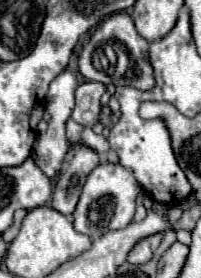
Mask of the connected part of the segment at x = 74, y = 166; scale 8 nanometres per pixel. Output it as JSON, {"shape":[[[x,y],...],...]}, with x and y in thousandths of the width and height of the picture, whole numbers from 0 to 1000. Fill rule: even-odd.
{"shape":[[[348,518],[348,525],[358,525],[358,568],[338,576],[338,597],[318,597],[259,691],[259,748],[308,763],[318,777],[368,763],[428,633],[498,590],[488,554],[448,525],[428,518]]]}

